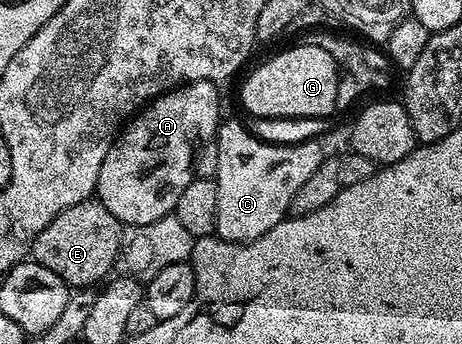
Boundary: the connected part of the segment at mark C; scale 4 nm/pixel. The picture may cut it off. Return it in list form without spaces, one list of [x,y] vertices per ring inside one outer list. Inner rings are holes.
[[[224,120],[219,126],[219,132],[214,138],[217,147],[217,171],[214,175],[215,186],[217,187],[217,227],[215,233],[223,241],[252,241],[265,231],[277,227],[289,213],[293,203],[293,195],[321,167],[325,150],[319,146],[318,140],[301,142],[298,145],[275,145],[261,141],[247,129],[242,120]]]

